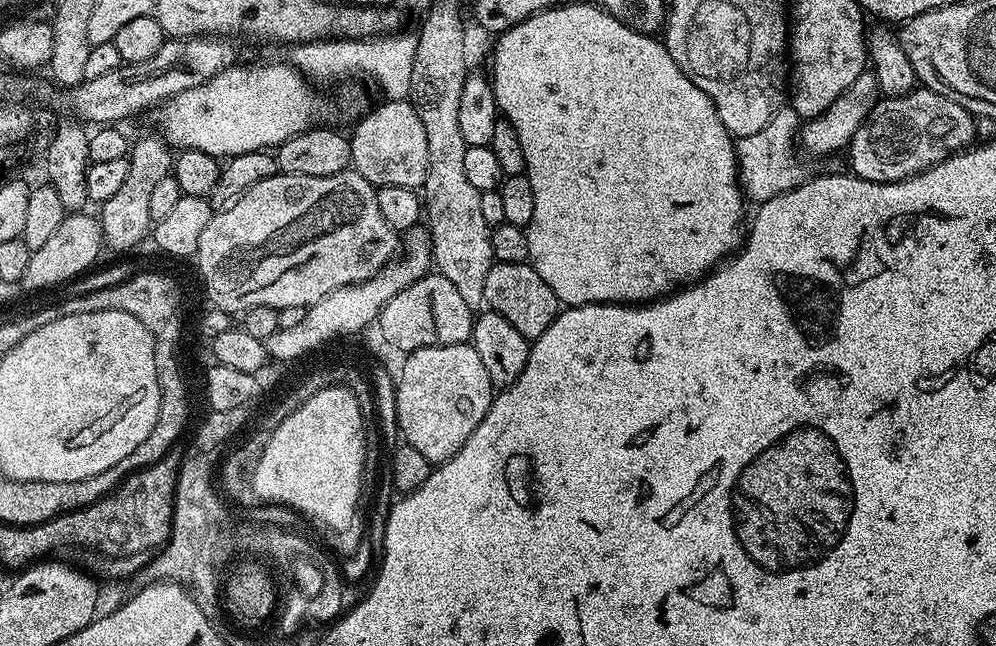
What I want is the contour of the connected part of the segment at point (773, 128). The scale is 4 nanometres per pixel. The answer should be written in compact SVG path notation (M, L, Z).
M785 106L777 110L762 130L735 141L738 183L749 201L763 202L804 183L806 173L798 151L798 129L801 124L801 116L790 106Z

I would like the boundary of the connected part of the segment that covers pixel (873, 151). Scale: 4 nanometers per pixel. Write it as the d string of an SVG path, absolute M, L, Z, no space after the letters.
M923 86L913 88L905 96L884 96L874 106L874 110L866 114L862 126L858 126L854 138L848 144L846 155L848 164L852 167L849 168L851 175L875 184L889 184L918 176L927 168L933 168L935 164L941 164L949 156L969 147L977 139L975 123L977 121L971 111L963 104Z

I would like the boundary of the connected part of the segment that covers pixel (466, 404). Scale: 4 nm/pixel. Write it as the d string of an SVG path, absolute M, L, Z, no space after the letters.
M471 343L467 344L451 344L450 346L434 346L433 348L419 348L413 352L407 353L403 357L404 365L400 368L400 376L395 377L396 386L396 413L398 414L398 426L400 427L400 435L403 443L414 446L414 450L418 450L433 466L439 466L448 460L455 452L459 452L460 448L466 442L466 438L470 438L470 434L474 434L474 430L478 426L478 422L482 422L482 418L486 418L486 410L490 410L492 405L492 397L494 395L494 385L490 374L486 374L486 366L482 366L482 358L478 358L478 350L474 350Z

